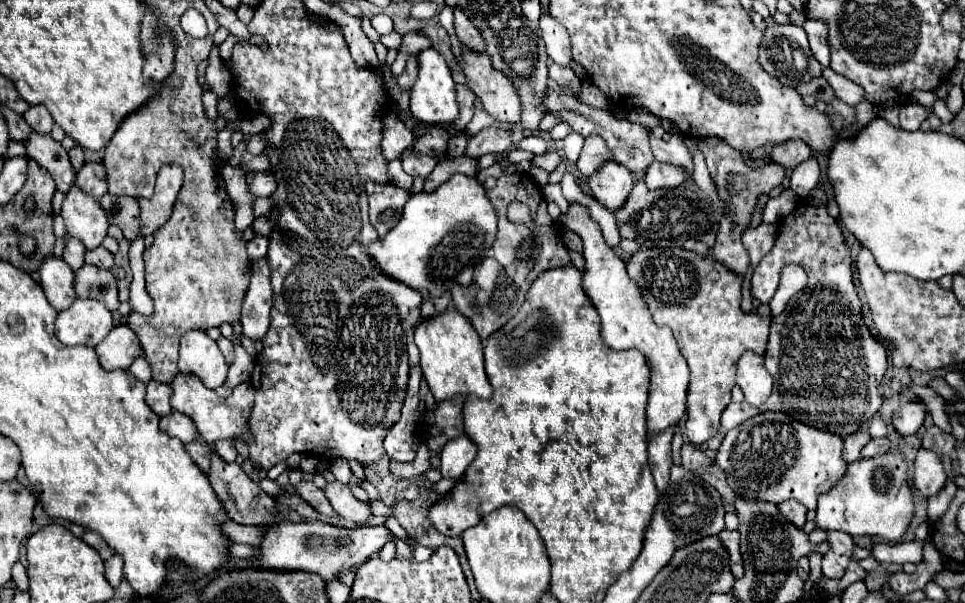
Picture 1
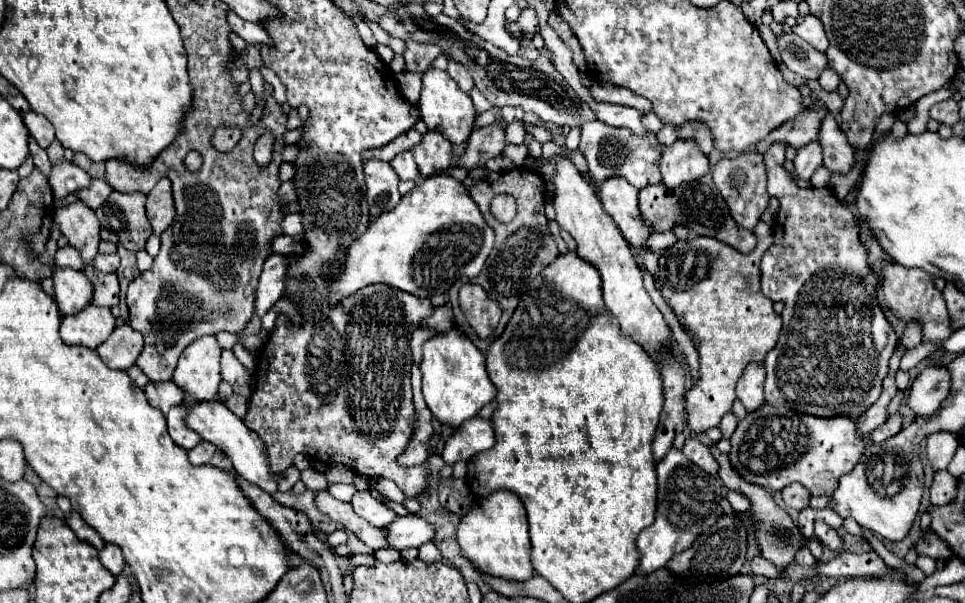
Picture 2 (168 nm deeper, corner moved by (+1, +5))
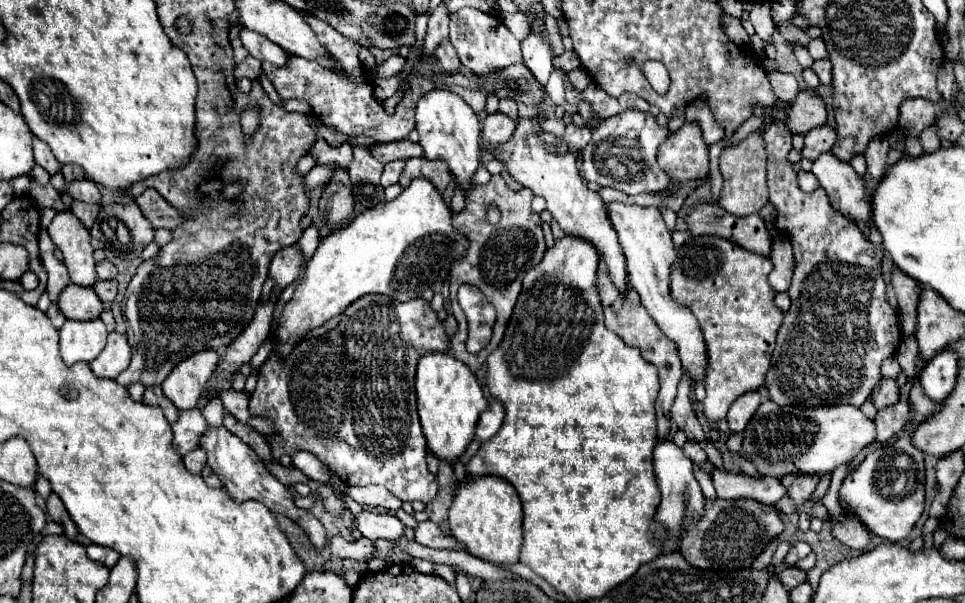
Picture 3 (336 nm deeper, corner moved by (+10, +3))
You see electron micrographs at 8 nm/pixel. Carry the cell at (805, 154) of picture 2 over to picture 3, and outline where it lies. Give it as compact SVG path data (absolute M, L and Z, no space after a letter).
M820 126L820 128L814 128L812 132L808 132L804 136L804 148L802 148L802 156L804 158L810 158L810 160L816 160L822 152L830 150L832 144L836 140L836 132L834 128L830 126Z

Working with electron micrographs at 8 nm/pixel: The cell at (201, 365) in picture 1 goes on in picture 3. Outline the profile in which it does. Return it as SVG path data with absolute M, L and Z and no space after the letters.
M202 350L184 358L162 382L164 394L180 410L192 410L198 406L208 382L220 362L216 350Z

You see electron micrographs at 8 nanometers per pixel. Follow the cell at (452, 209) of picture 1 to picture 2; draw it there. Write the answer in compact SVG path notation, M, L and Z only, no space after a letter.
M449 174L429 176L405 194L397 208L383 212L363 236L351 242L341 274L331 278L329 304L335 306L369 284L387 284L419 298L445 294L459 278L481 272L493 242L495 234L473 206L467 188Z

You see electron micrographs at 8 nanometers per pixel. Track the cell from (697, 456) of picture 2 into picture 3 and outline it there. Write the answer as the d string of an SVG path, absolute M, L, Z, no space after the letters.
M686 442L682 450L684 450L684 454L686 454L686 456L688 456L688 458L690 458L690 460L696 464L696 466L702 466L702 464L706 462L704 450L702 450L702 448L700 448L696 442Z

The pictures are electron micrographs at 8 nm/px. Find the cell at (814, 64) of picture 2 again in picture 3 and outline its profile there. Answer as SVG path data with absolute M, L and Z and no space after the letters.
M816 60L814 64L812 64L812 70L818 74L818 78L820 78L820 82L822 84L828 84L832 81L832 65L830 60Z

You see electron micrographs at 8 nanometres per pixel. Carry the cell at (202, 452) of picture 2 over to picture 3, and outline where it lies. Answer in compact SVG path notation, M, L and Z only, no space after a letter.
M196 448L196 450L192 450L184 456L184 466L186 466L188 472L198 474L204 468L204 464L206 464L206 456L204 456L202 448Z

